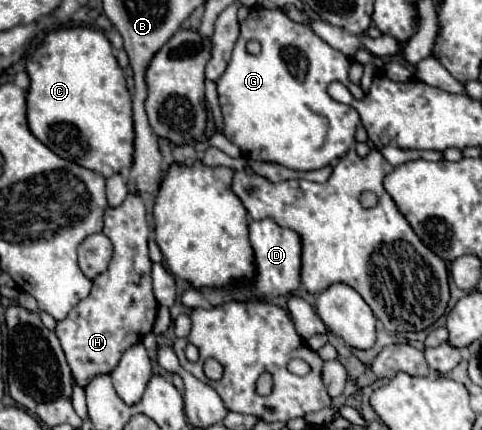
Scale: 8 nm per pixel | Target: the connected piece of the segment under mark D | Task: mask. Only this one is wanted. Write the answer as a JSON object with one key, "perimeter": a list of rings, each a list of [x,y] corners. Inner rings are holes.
{"perimeter":[[[272,218],[250,222],[250,244],[254,250],[256,272],[252,280],[222,288],[190,288],[182,294],[182,304],[188,308],[214,308],[228,302],[248,302],[254,298],[276,298],[294,292],[300,286],[300,238],[296,232],[280,228]]]}

